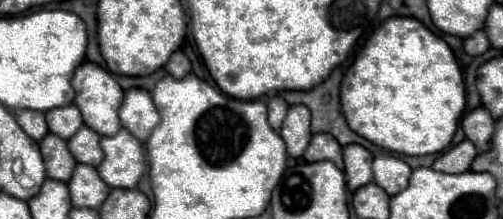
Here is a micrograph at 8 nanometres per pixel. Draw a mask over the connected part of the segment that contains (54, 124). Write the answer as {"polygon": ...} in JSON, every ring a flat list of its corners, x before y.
{"polygon":[[70,104,70,106,62,106,62,108,52,108,46,112,46,124,50,128,52,134,68,140,72,134,76,134,82,128,82,116,80,110]]}

